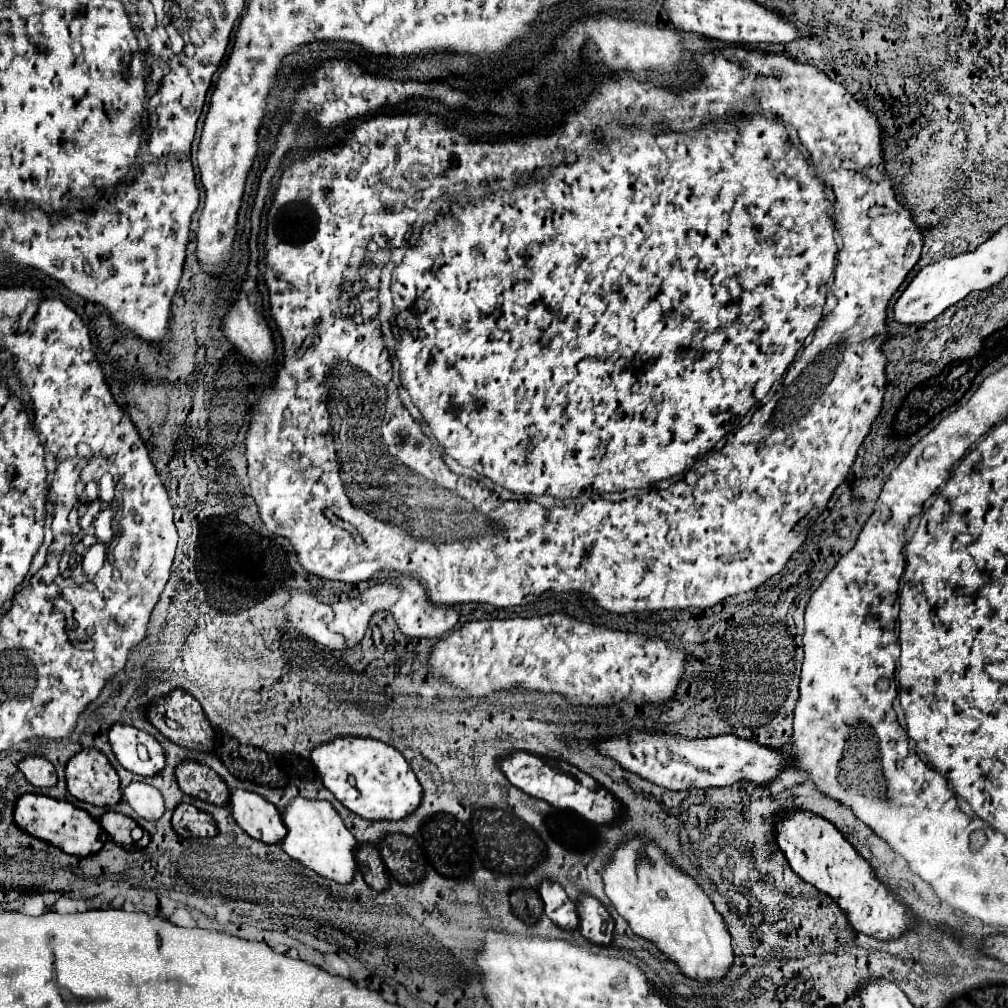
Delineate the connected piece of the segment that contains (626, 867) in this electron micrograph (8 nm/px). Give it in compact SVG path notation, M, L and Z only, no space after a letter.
M626 839L626 843L620 845L620 853L616 853L616 857L612 857L612 861L608 863L608 869L604 869L604 885L608 899L612 901L614 909L628 921L632 933L646 941L652 941L660 953L664 953L680 967L682 975L700 983L724 979L734 963L734 953L730 945L732 937L724 925L722 915L714 909L706 893L696 887L696 881L692 881L692 877L688 877L686 873L680 873L680 869L676 869L654 843Z

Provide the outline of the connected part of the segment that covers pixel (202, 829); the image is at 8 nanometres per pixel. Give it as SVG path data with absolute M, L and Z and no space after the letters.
M188 803L176 807L172 825L180 837L214 837L214 835L218 835L218 827L216 827L216 821L212 819L212 815L200 811L194 805L188 805Z

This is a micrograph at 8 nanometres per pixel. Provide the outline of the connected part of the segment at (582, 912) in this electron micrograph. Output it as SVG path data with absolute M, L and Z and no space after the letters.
M582 897L578 903L580 933L594 945L612 945L614 919L608 909L594 897Z

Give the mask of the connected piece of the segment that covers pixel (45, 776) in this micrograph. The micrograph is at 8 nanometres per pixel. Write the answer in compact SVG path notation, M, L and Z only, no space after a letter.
M26 757L18 767L26 775L26 781L32 783L34 787L52 787L58 781L56 771L54 771L54 765L48 763L48 759Z

